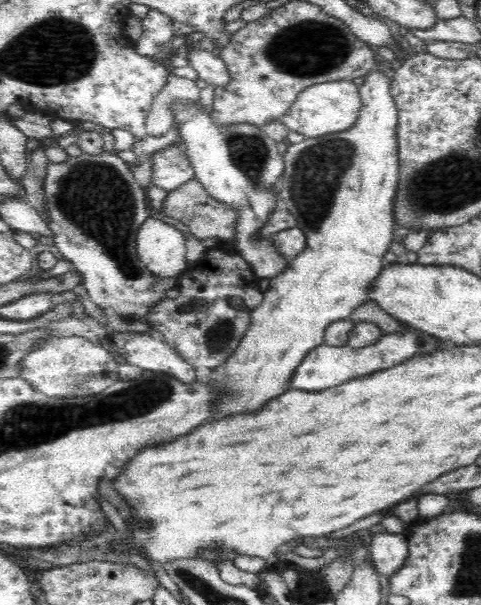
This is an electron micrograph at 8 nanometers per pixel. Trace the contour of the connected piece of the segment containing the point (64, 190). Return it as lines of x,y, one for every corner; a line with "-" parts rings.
81,153
77,157
68,155
65,162
49,161
43,179
43,190
45,208
49,215
48,227
55,237
55,247
62,258
69,260
74,270
82,274
82,284
85,285
90,300
107,317
109,330
119,333
153,333
153,327
146,316
153,310
153,306
178,290
180,277
158,280
136,253
136,234
143,222
150,217
149,200
146,190
135,180
129,164
112,153

